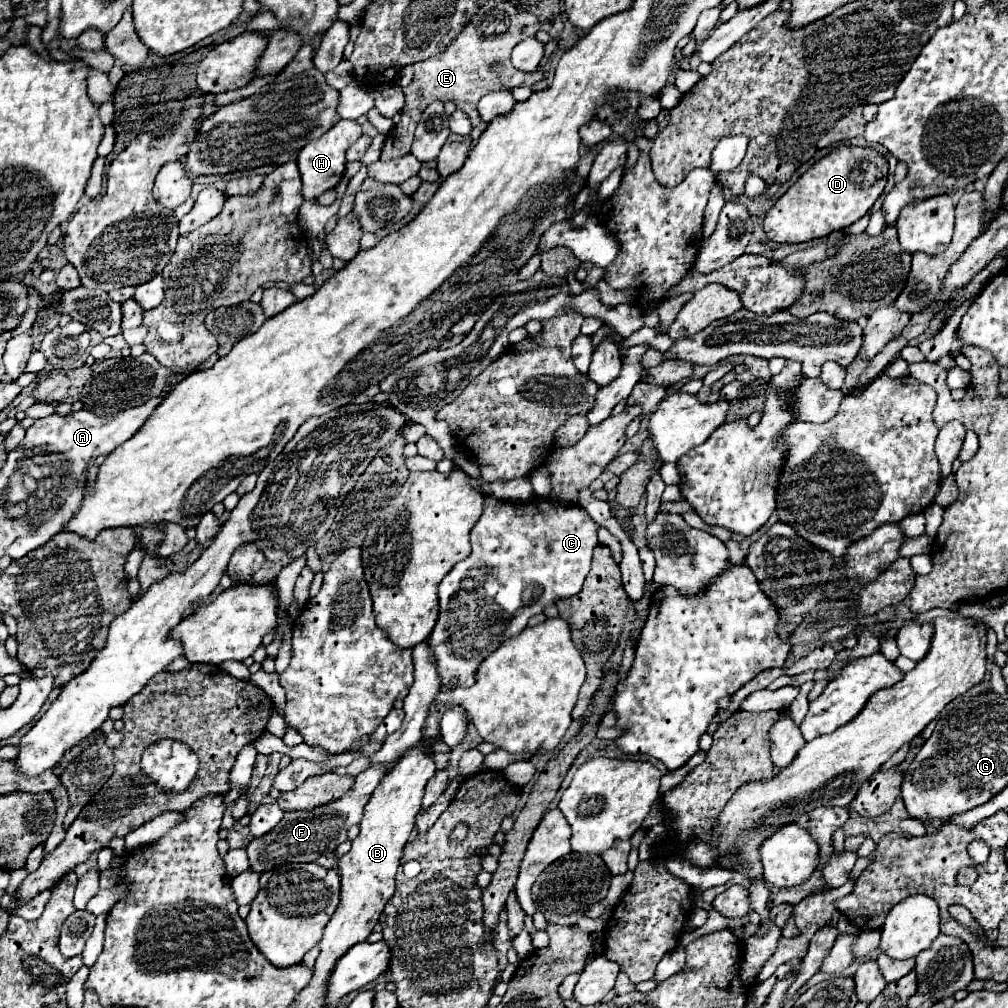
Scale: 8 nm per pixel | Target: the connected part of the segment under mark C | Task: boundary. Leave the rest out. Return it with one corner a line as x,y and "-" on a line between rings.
486,496
486,502
484,502
484,512
480,516
480,520
474,524
472,532
470,532
470,544
472,544
472,552
468,558
460,560
448,574
446,578
442,580
440,584
440,614
438,614
438,620
436,620
436,626
432,630
432,634
428,636
428,646
432,650
432,658
434,658
434,664
440,672
440,680
444,684
444,688
470,688
476,680
476,670
478,666
484,662
484,658
488,658
504,640
508,638
514,638
518,636
528,620
536,614
542,614
544,608
552,606
556,600
560,598
570,598
574,596
576,592
580,592
582,588
582,582
590,570
590,560
592,560
592,552
594,548
598,546
598,536
596,536
596,522
580,508
580,506
572,506
572,504
562,504
558,500
552,500
552,498
542,498
542,500
534,500
534,502
528,502
528,504
508,504
508,500
496,500
494,496

